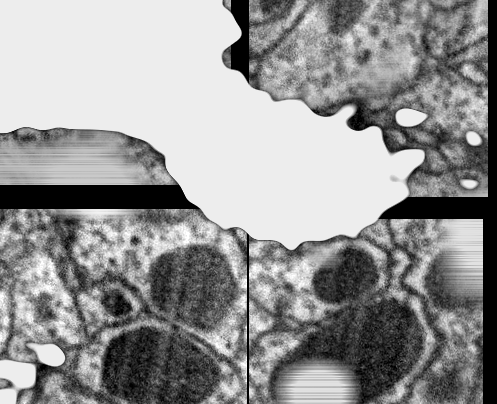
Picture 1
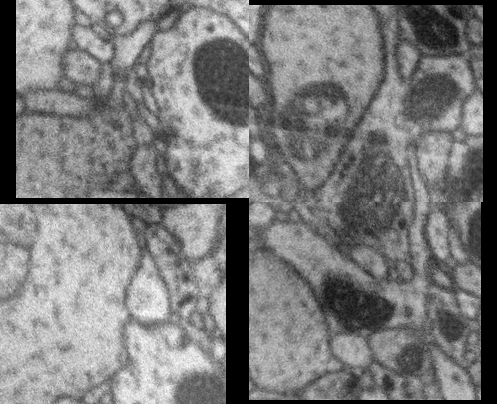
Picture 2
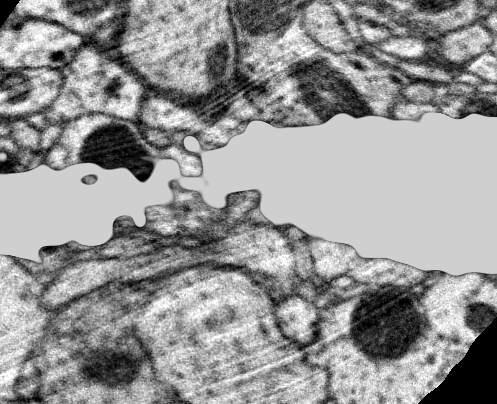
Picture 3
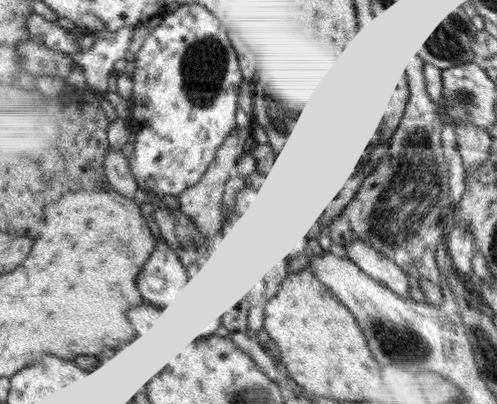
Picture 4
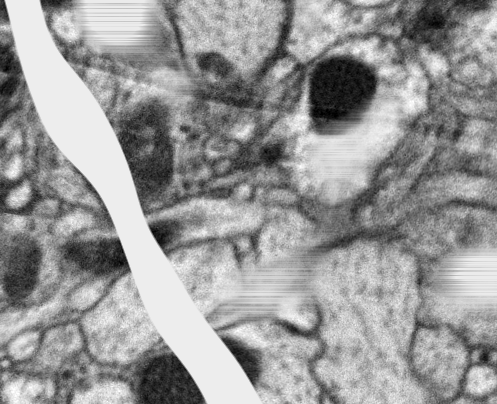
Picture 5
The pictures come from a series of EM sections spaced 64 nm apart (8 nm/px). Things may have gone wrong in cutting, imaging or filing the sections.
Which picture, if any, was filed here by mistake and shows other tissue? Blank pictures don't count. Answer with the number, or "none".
1

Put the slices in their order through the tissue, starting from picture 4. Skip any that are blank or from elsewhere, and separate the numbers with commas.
4, 2, 5, 3

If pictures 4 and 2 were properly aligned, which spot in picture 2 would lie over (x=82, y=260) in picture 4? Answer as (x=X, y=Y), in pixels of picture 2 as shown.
(x=79, y=275)

